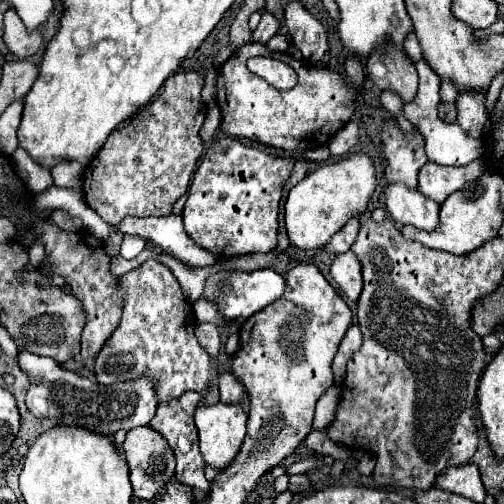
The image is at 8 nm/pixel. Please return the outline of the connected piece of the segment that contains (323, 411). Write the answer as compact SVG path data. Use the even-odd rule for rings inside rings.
M333 385L330 390L318 400L316 404L316 418L314 418L314 430L326 430L328 424L332 424L334 414L336 414L336 406L340 402L342 388Z

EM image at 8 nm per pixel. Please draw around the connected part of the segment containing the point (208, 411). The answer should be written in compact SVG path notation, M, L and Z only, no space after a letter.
M200 404L196 408L196 414L194 414L194 420L196 420L196 428L198 428L198 434L200 434L200 452L202 452L202 458L206 464L214 466L216 470L224 470L232 464L232 460L236 460L240 448L242 448L242 442L244 442L244 436L246 436L246 412L240 404L214 404L214 406L206 406L206 404Z

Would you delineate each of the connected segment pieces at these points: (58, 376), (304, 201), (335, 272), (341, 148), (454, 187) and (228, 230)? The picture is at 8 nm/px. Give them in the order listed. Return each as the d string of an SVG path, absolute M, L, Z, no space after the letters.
M20 352L18 364L32 380L26 394L26 406L40 420L54 418L58 424L64 426L86 428L96 434L112 436L118 430L128 432L138 426L148 426L158 408L152 384L148 384L148 380L132 380L128 384L102 386L98 382L78 376L76 372L62 368L52 358L32 356L28 352Z
M356 152L338 162L330 162L310 172L296 184L286 198L286 230L294 246L316 250L346 226L348 220L360 218L368 210L368 202L376 190L376 168L368 154Z
M344 252L332 260L330 274L348 300L358 302L362 294L362 266L352 252Z
M350 120L344 128L340 128L334 136L334 140L330 142L330 154L336 158L336 156L344 156L348 154L354 144L358 142L358 124L354 120Z
M474 160L468 166L440 166L434 162L426 162L418 174L418 190L442 204L450 194L458 192L466 182L476 180L486 170L482 160Z
M228 136L216 140L206 150L190 184L188 202L182 212L186 234L218 258L272 252L278 244L280 198L292 168L292 158L268 154L258 146Z

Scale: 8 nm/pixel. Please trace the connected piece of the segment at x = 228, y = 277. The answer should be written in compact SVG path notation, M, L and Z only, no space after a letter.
M264 268L264 270L256 270L256 272L216 274L206 282L204 294L208 294L208 296L214 294L218 298L220 306L224 308L224 316L228 316L228 320L234 320L234 318L250 318L252 314L260 312L268 304L276 302L284 294L284 288L286 288L284 278L276 270Z

